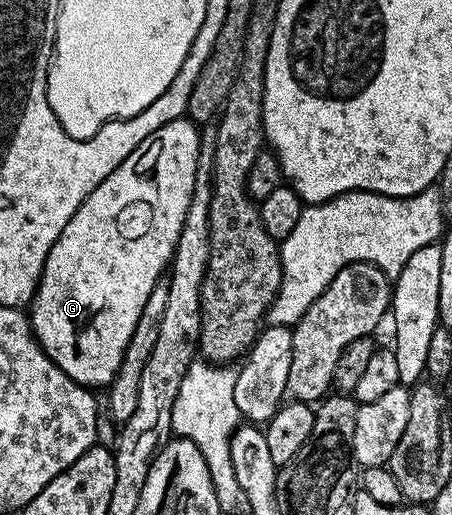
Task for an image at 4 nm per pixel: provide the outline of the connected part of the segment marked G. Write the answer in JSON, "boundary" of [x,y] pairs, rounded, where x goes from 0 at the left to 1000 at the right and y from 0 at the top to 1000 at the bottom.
{"boundary":[[[403,227],[361,243],[352,250],[343,250],[343,258],[327,262],[268,315],[263,328],[254,328],[254,336],[246,336],[246,344],[237,344],[226,351],[179,392],[175,406],[157,421],[157,429],[148,429],[139,452],[131,452],[122,476],[111,483],[100,518],[91,526],[91,548],[82,553],[82,565],[73,573],[71,588],[62,590],[60,596],[64,629],[73,635],[73,652],[80,654],[84,670],[104,685],[104,693],[113,693],[113,701],[122,701],[122,709],[131,709],[131,717],[139,717],[139,724],[148,724],[148,732],[157,732],[157,740],[179,746],[181,751],[199,755],[217,755],[215,751],[223,751],[219,755],[239,753],[243,740],[263,724],[263,709],[272,701],[281,662],[290,662],[290,647],[299,647],[308,608],[316,608],[316,592],[325,592],[325,577],[334,577],[334,561],[343,561],[350,542],[358,540],[361,528],[376,517],[383,485],[396,468],[400,439],[418,404],[418,392],[427,386],[427,361],[436,342],[436,315],[440,313],[442,295],[445,266],[440,247],[425,231]]]}

